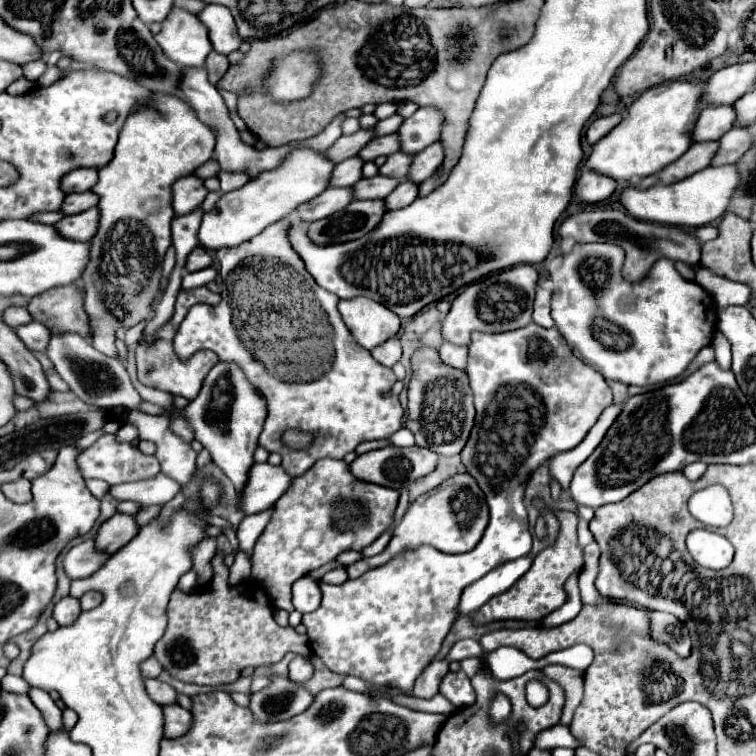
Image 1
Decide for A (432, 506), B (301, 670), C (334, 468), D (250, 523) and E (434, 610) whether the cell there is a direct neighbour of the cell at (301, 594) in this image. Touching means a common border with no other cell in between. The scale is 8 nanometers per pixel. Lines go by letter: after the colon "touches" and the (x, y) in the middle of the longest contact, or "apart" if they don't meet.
A: apart
B: apart
C: touches (292, 589)
D: apart
E: touches (320, 600)

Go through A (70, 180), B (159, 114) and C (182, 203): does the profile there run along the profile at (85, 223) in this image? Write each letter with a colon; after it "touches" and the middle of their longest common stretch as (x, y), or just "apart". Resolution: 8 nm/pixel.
A: apart
B: touches (97, 223)
C: apart

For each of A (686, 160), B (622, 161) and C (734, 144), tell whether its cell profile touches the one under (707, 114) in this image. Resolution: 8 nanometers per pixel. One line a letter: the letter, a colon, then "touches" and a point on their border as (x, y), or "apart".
A: touches (704, 141)
B: touches (694, 125)
C: touches (724, 132)

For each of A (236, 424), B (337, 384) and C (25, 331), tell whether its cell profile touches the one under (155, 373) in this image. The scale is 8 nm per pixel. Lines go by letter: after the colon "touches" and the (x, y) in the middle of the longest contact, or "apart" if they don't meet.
A: touches (204, 380)
B: touches (179, 327)
C: apart

